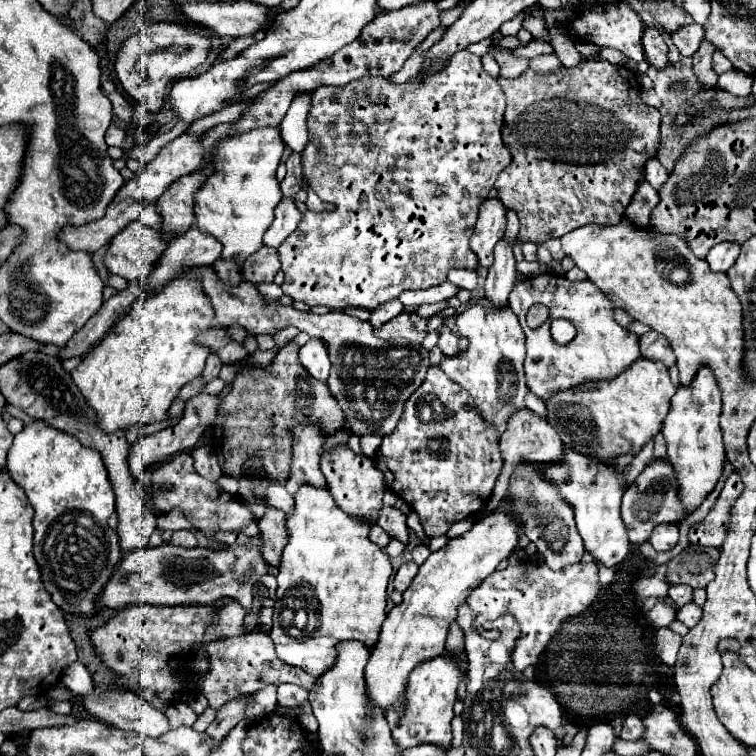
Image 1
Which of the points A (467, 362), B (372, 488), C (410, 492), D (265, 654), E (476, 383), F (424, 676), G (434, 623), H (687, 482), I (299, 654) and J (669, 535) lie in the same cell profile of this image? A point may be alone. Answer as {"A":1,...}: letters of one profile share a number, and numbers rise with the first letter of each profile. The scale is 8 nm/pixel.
{"A":1,"B":2,"C":3,"D":4,"E":1,"F":5,"G":6,"H":7,"I":8,"J":9}

